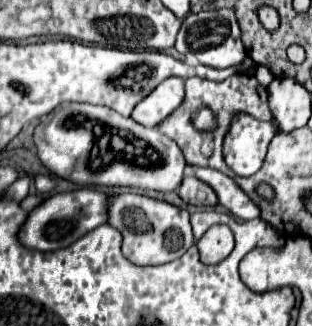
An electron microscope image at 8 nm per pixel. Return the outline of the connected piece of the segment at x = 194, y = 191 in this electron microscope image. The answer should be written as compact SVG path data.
M184 177L182 185L178 187L178 195L188 205L204 205L212 207L218 203L218 197L212 187L202 183L198 177Z

